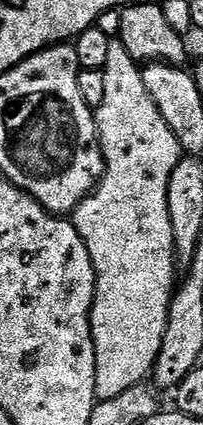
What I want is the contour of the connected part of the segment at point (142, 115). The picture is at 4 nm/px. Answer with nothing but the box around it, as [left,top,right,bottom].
[71,44,183,400]

